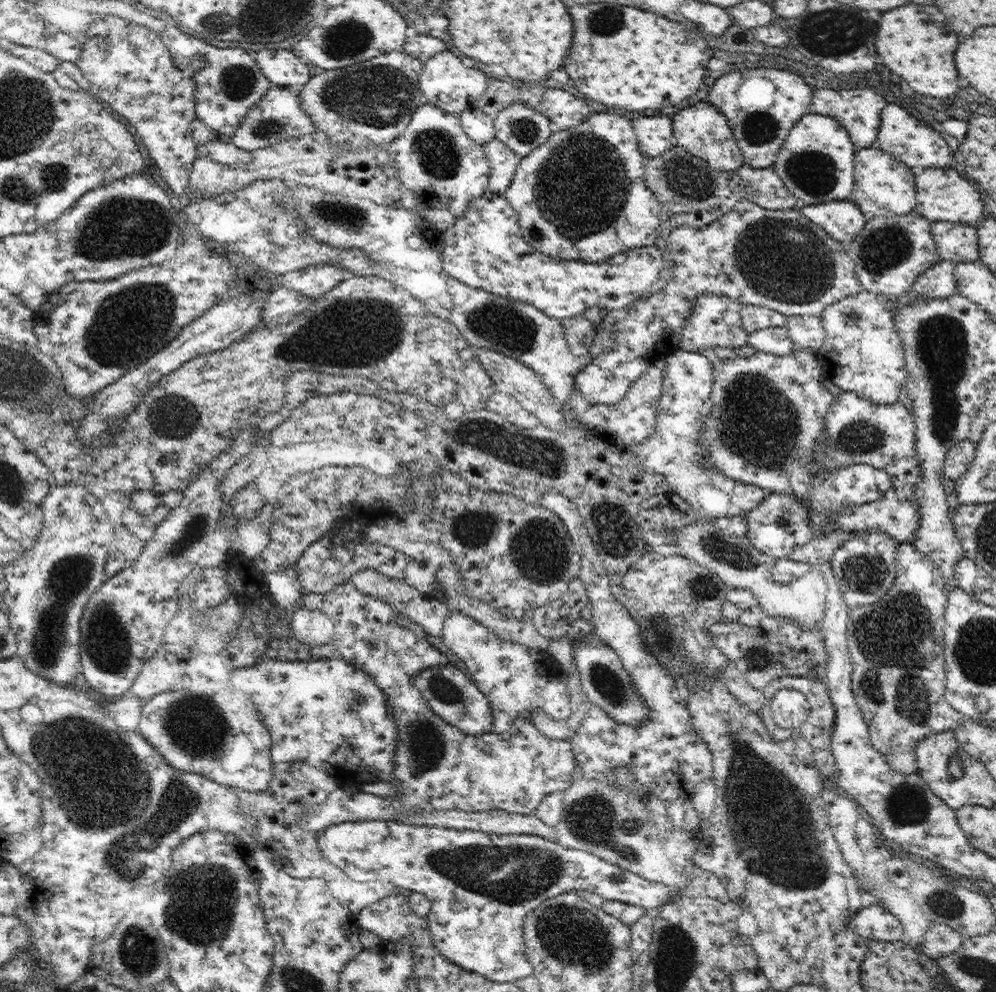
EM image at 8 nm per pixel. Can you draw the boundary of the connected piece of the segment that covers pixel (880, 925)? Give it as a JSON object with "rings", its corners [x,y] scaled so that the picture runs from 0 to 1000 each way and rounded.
{"rings":[[[872,908],[852,927],[863,945],[872,950],[908,949],[909,932],[886,911]]]}

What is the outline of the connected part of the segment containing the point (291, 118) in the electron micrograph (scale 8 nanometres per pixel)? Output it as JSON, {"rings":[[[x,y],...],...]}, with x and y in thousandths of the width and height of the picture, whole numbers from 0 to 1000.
{"rings":[[[270,84],[269,93],[251,109],[247,117],[243,119],[241,127],[231,138],[231,141],[239,148],[252,153],[253,151],[267,149],[269,146],[281,144],[289,139],[305,137],[317,131],[313,120],[303,110],[299,92],[290,88],[282,88]]]}

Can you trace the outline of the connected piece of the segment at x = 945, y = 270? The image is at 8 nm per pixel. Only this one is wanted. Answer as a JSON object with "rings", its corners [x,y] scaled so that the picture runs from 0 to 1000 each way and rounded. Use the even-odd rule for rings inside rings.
{"rings":[[[946,261],[938,269],[930,272],[918,287],[916,299],[946,301],[962,295],[958,279],[959,267]]]}

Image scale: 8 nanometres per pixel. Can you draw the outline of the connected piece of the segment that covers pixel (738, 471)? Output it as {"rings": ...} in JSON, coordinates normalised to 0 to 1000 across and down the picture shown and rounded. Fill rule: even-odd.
{"rings":[[[760,343],[756,346],[749,347],[747,350],[713,350],[711,352],[705,352],[701,354],[705,358],[709,359],[716,369],[717,385],[714,395],[714,402],[716,403],[716,413],[713,416],[713,423],[708,425],[708,433],[704,438],[705,448],[708,448],[708,454],[712,454],[712,461],[710,462],[710,468],[717,469],[717,472],[724,474],[731,482],[739,483],[740,485],[746,486],[747,488],[757,488],[765,492],[767,496],[772,497],[779,496],[789,499],[797,499],[801,505],[806,506],[807,510],[812,511],[812,525],[813,530],[816,534],[833,534],[837,530],[837,525],[835,525],[835,520],[845,512],[845,516],[850,514],[853,510],[861,510],[865,507],[874,507],[877,504],[884,503],[889,499],[894,492],[894,479],[883,472],[876,471],[873,469],[864,468],[852,468],[848,471],[843,471],[842,474],[836,477],[823,477],[823,475],[817,475],[819,469],[819,462],[821,458],[825,458],[825,435],[827,434],[827,421],[833,407],[839,402],[839,400],[831,394],[828,387],[823,385],[823,372],[824,369],[821,367],[821,363],[818,361],[818,357],[814,353],[794,352],[792,356],[784,355],[782,357],[777,357],[767,348],[765,343]],[[791,391],[801,391],[799,399],[795,397],[793,401],[799,401],[801,405],[795,409],[787,397],[781,397],[783,393],[791,393]]]}

